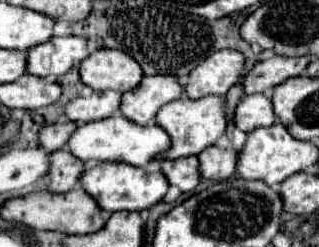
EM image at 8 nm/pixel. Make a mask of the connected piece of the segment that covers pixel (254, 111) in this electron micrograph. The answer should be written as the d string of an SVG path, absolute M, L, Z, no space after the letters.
M263 94L245 96L233 112L233 124L235 124L235 128L239 128L243 132L251 132L255 128L275 124L271 100Z

